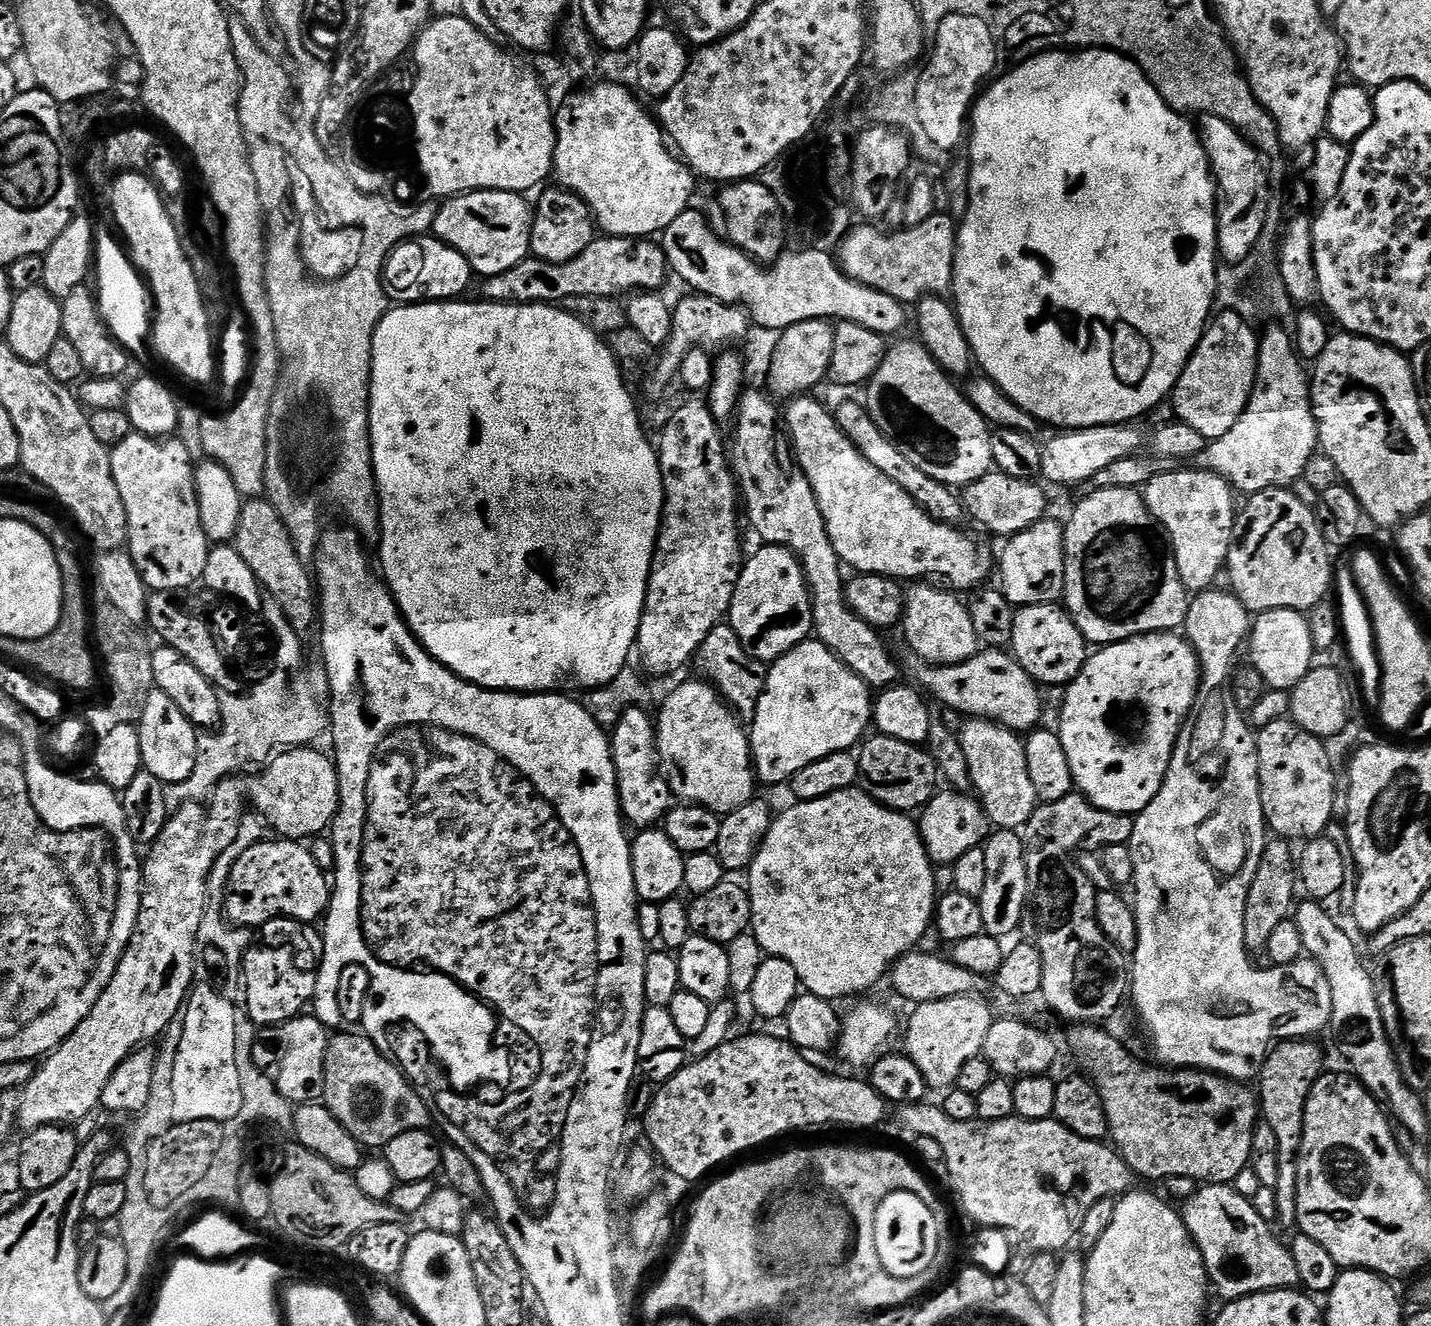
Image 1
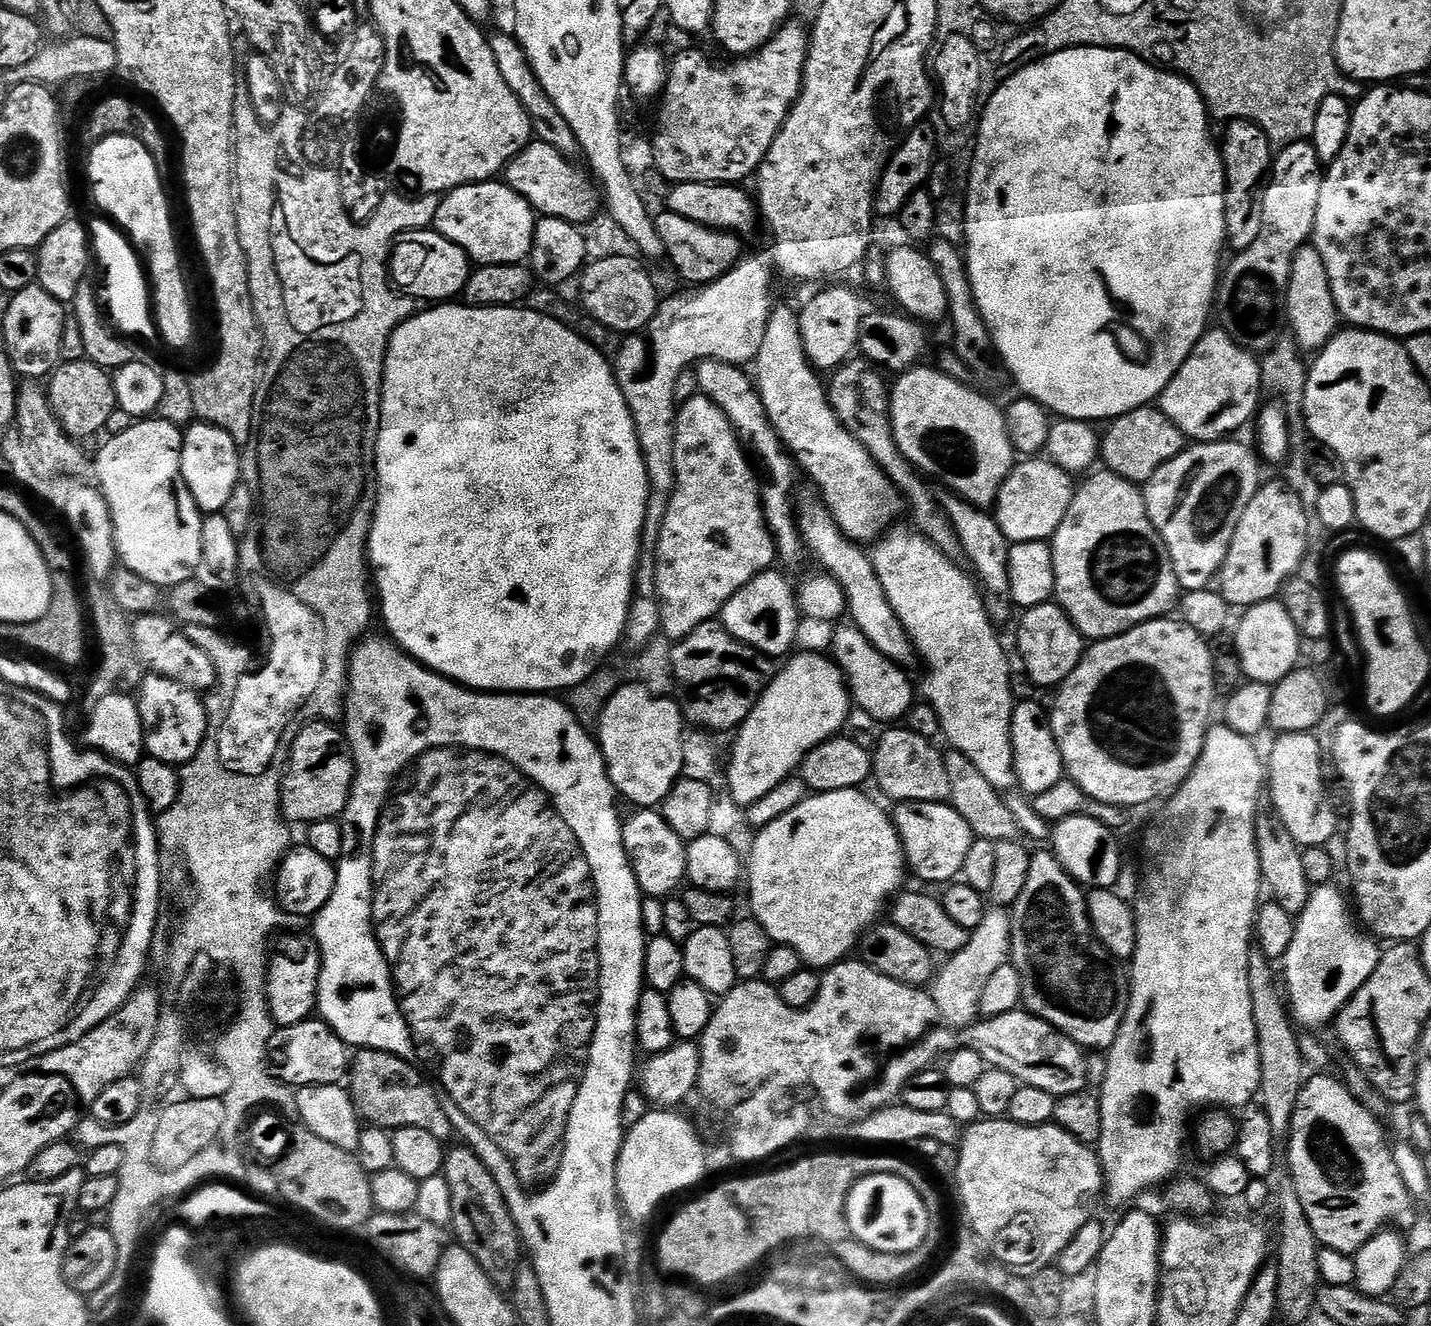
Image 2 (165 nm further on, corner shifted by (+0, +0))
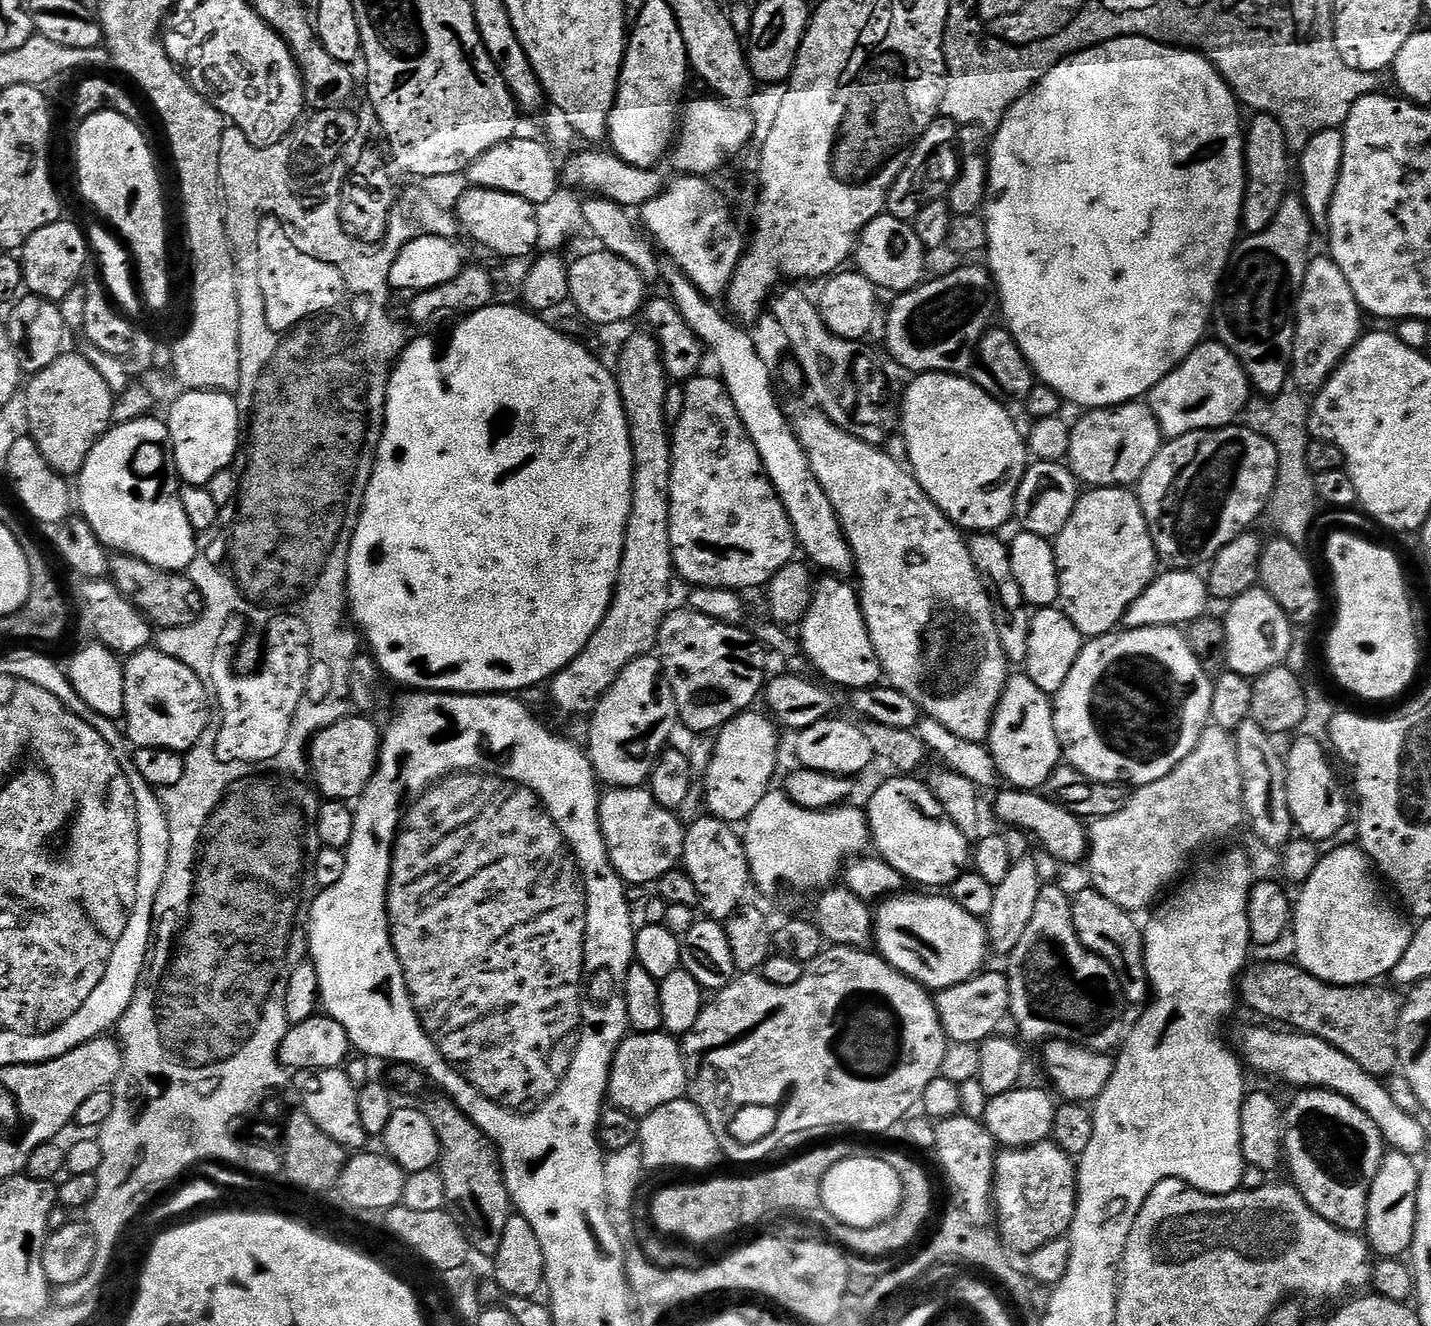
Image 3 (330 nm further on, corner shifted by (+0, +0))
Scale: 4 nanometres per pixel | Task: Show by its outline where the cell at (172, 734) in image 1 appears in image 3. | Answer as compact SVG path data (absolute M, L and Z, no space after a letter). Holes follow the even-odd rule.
M149 646L143 648L140 652L135 652L133 656L127 657L123 661L124 666L124 689L126 690L126 702L124 703L124 715L122 717L123 723L128 723L128 732L126 728L126 740L129 745L136 748L165 748L171 752L179 752L186 754L194 745L196 745L202 738L202 734L206 730L210 719L210 693L205 690L204 683L202 683L194 674L194 670L190 670L190 666L186 666L183 660L176 659L175 656L169 654L167 651L161 650L159 652L156 646Z

